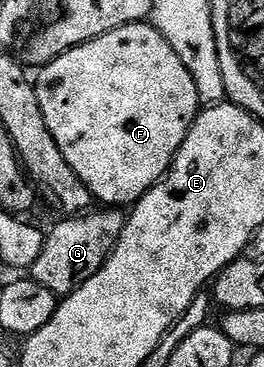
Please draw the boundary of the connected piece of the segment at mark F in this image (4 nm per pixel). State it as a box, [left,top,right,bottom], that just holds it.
[34,21,202,209]

